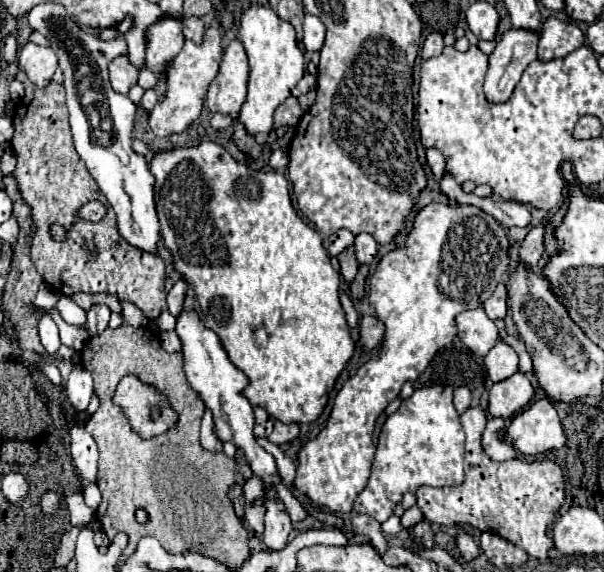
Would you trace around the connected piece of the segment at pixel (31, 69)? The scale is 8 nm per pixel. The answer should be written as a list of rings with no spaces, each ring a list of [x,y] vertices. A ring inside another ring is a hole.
[[[27,43],[19,51],[19,69],[23,69],[37,87],[47,87],[57,69],[57,55],[51,47]]]

